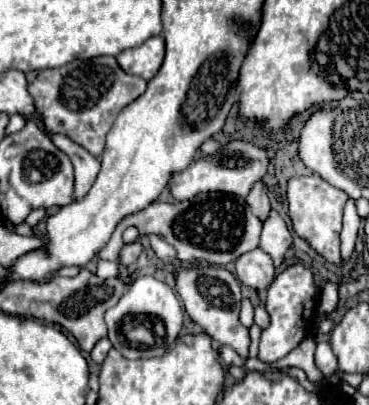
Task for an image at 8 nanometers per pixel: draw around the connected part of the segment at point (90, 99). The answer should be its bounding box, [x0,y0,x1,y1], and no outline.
[29,56,147,158]

